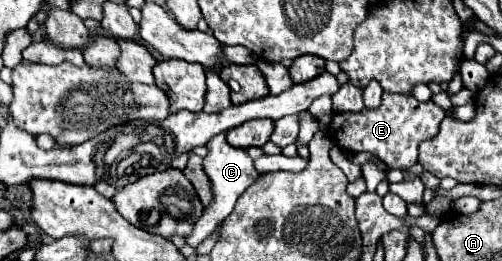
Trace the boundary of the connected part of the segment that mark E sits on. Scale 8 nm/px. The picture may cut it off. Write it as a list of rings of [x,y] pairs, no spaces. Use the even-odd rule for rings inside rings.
[[[383,92],[383,102],[379,108],[363,108],[359,112],[335,112],[327,126],[327,134],[347,152],[371,152],[381,158],[389,168],[407,170],[417,162],[419,144],[439,134],[439,124],[445,116],[447,112],[439,108],[433,100],[419,102],[413,96]]]

